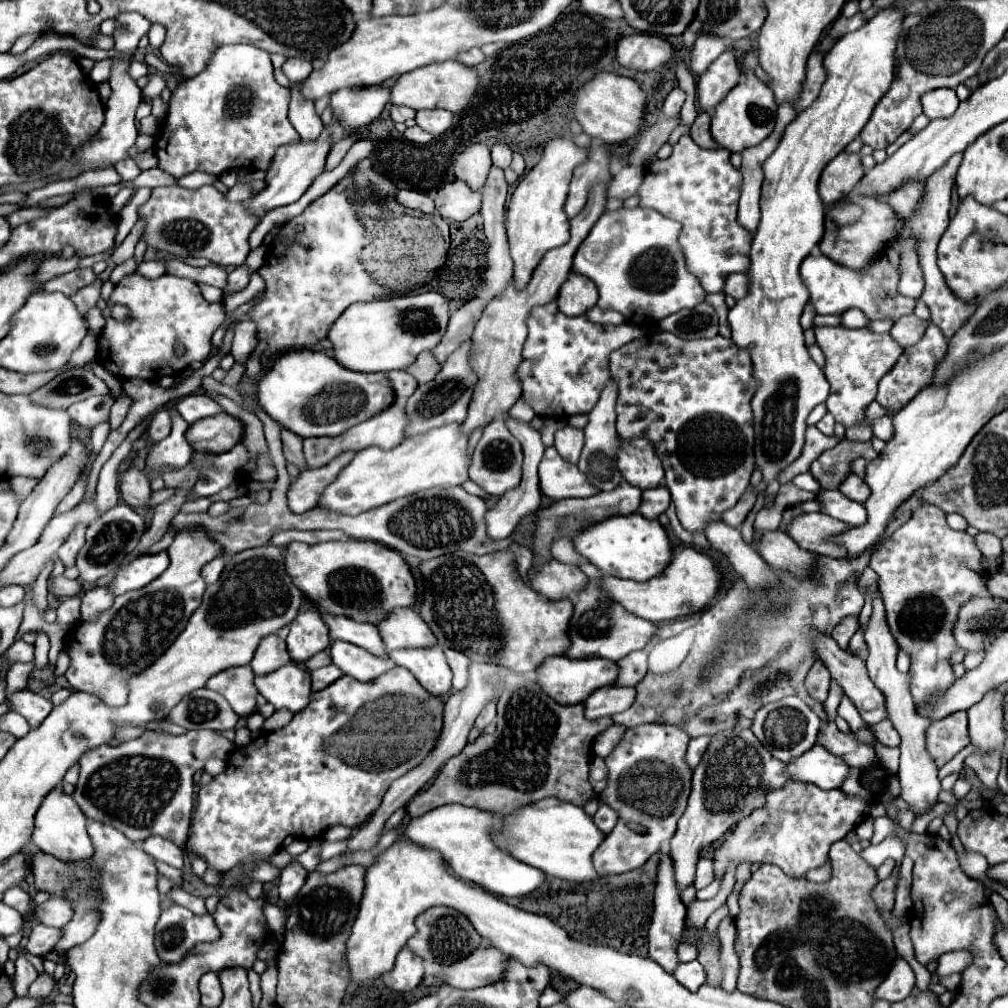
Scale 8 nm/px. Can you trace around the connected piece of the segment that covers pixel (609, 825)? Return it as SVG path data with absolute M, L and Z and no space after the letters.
M599 804L599 810L595 812L593 820L595 820L595 824L597 824L599 830L603 830L605 834L609 834L613 830L615 822L617 822L617 812L611 810L607 804Z

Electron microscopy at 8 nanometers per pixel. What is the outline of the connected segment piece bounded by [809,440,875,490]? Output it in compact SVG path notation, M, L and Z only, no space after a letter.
M843 440L835 448L825 450L809 468L809 472L815 476L815 480L821 484L825 490L835 490L851 472L851 462L855 458L875 458L875 450L871 442L851 442Z

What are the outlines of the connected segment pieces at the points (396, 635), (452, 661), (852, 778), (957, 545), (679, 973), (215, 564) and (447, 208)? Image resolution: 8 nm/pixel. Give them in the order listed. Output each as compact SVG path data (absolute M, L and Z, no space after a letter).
M397 608L377 628L389 652L397 648L429 648L437 644L435 634L431 634L431 628L415 610Z
M451 648L445 650L445 656L447 656L447 662L453 670L453 690L463 690L467 686L471 660L465 654L461 654L457 650L451 650Z
M851 770L851 774L847 774L845 782L843 782L843 792L849 792L849 794L861 794L861 784L857 782L861 774L855 774L855 770Z
M925 502L905 526L877 546L871 568L879 574L879 592L885 602L889 628L899 648L911 656L909 690L915 704L923 704L929 694L955 682L949 658L959 648L953 636L959 608L975 596L991 596L985 568L981 566L981 552L973 536L951 530L945 522L945 512Z
M697 960L679 964L677 970L673 972L673 976L675 976L675 980L677 980L679 984L683 984L683 986L685 986L687 990L691 990L691 992L699 990L699 986L703 986L703 984L707 982L705 970L703 970L703 966L701 966Z
M213 558L211 562L207 562L207 564L203 566L203 572L201 572L205 584L213 584L213 582L217 582L219 574L223 572L223 566L225 566L225 560L223 560L223 558Z
M455 180L451 184L445 184L439 190L435 204L437 204L437 212L445 220L461 222L461 220L467 220L467 218L471 218L473 214L479 212L481 192L475 192L465 182Z

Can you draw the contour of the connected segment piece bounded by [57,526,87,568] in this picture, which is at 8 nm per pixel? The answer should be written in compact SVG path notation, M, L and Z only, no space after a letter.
M79 526L79 530L75 530L75 534L71 534L71 538L67 538L67 542L59 548L57 556L65 562L67 568L75 564L75 556L85 542L85 530L87 530L87 526Z

